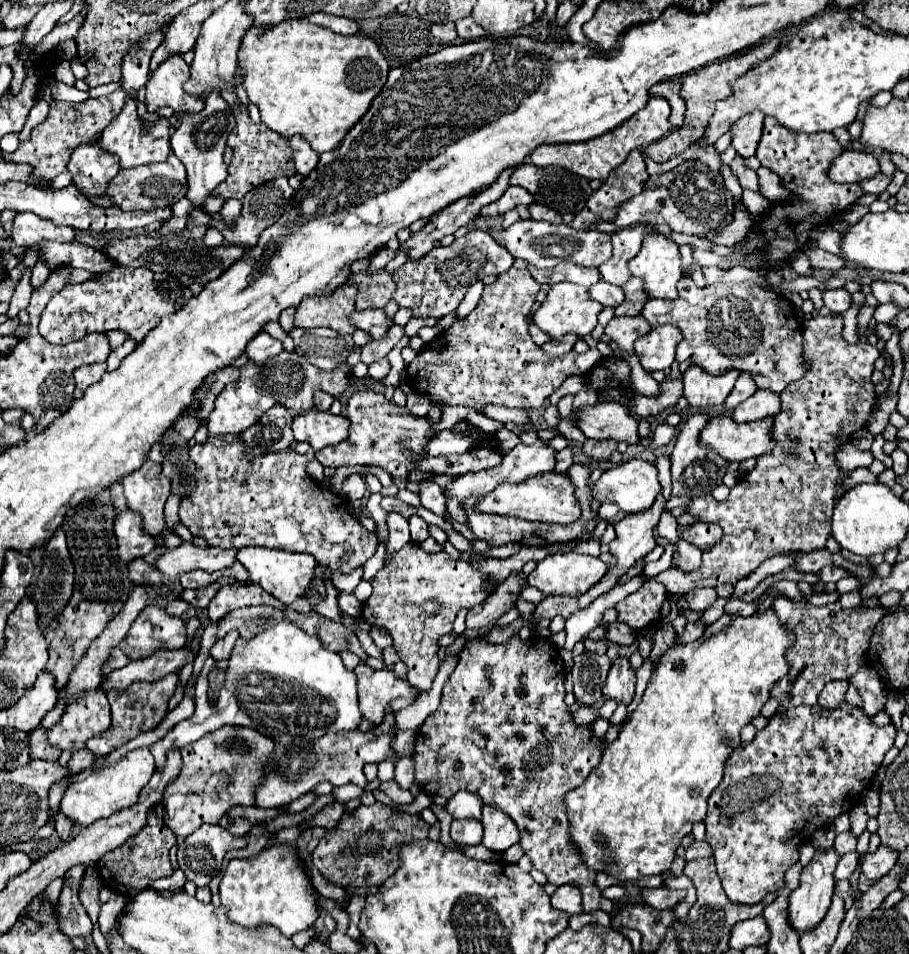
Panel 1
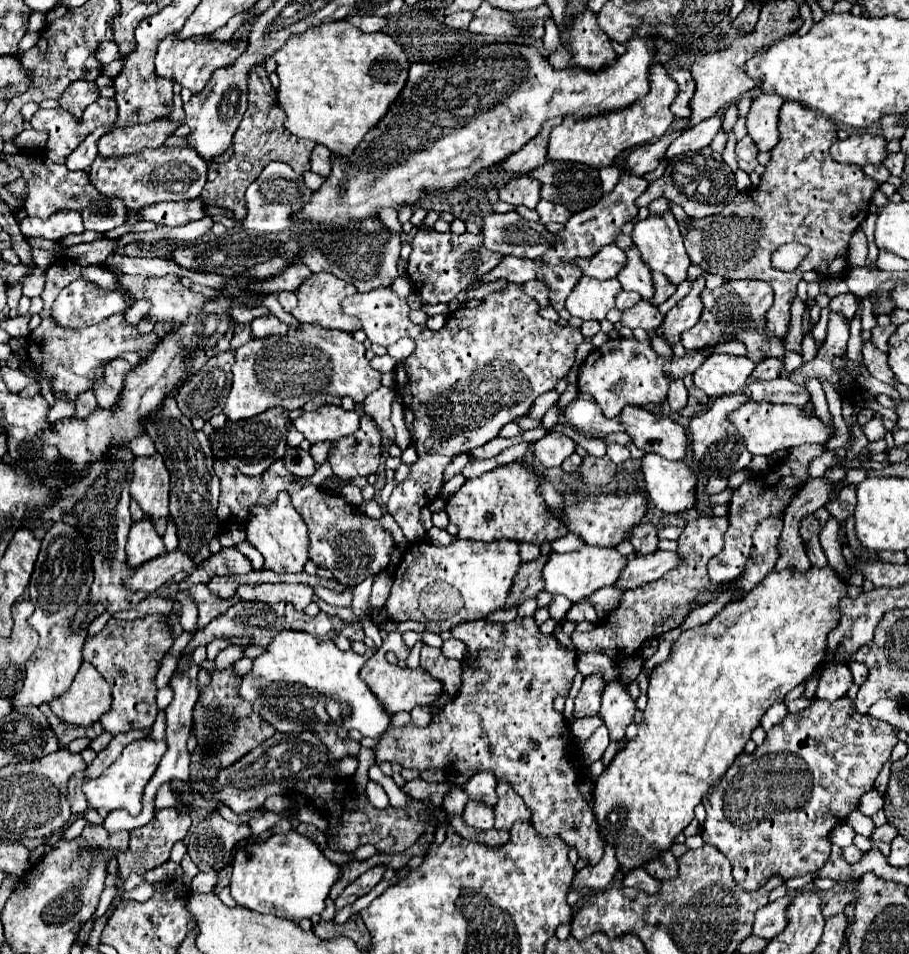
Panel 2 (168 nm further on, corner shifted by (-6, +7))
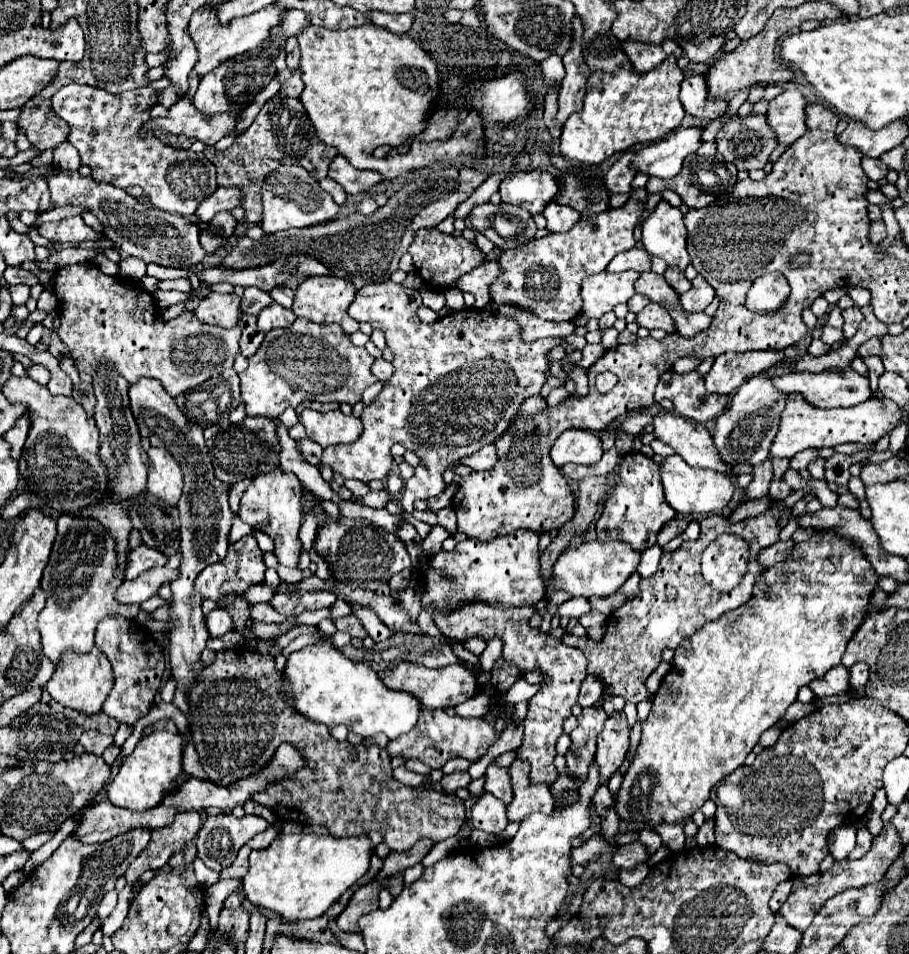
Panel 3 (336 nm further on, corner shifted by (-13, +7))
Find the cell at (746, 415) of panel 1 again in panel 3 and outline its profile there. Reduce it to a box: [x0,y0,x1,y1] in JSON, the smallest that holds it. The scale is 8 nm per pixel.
[771,369,871,409]

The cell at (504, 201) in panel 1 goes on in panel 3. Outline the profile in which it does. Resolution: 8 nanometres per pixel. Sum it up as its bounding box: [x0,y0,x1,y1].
[499,171,559,215]

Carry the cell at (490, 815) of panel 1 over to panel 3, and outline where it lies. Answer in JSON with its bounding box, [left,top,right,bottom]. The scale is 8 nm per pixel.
[507,761,553,821]

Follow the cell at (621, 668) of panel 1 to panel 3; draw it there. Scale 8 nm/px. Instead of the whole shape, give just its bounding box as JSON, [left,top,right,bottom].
[597,711,631,783]

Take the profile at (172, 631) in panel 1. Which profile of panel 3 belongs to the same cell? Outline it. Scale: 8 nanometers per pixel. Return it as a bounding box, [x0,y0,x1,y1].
[95,617,167,725]

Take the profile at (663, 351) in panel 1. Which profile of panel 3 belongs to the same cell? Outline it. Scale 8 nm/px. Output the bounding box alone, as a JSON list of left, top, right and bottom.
[679,275,715,313]

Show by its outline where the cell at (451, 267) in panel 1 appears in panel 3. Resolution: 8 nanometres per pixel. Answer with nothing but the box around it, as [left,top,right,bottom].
[409,227,485,291]

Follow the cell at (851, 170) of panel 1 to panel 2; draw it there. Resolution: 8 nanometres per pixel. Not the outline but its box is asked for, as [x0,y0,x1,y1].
[830,135,888,167]

